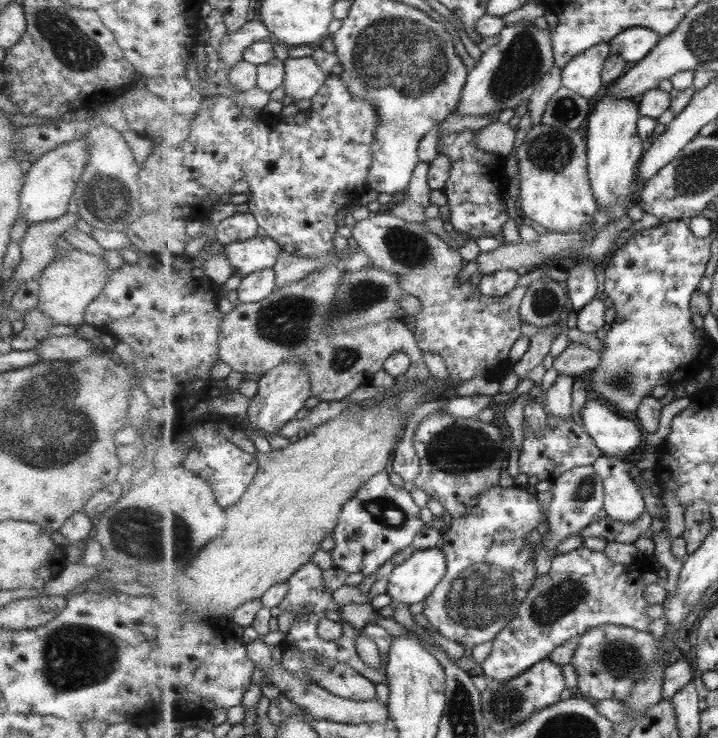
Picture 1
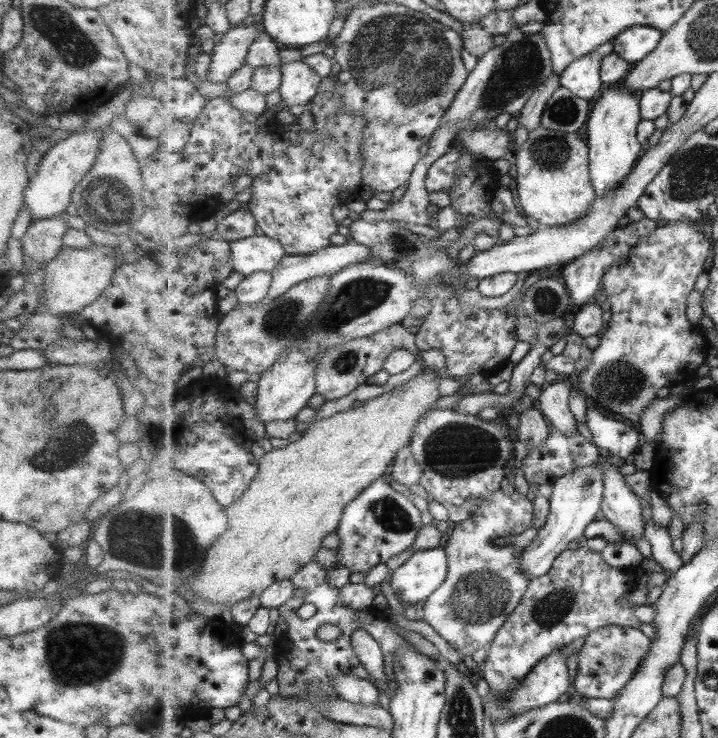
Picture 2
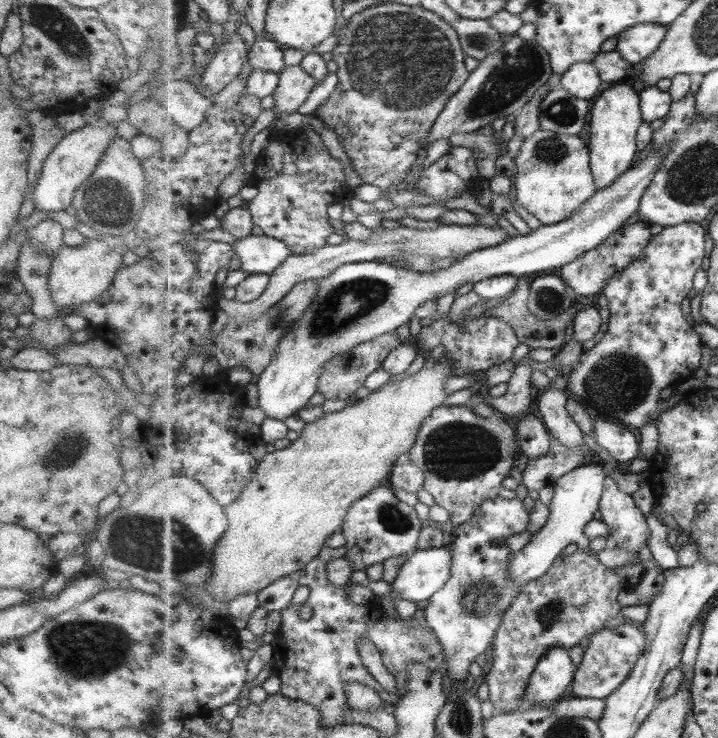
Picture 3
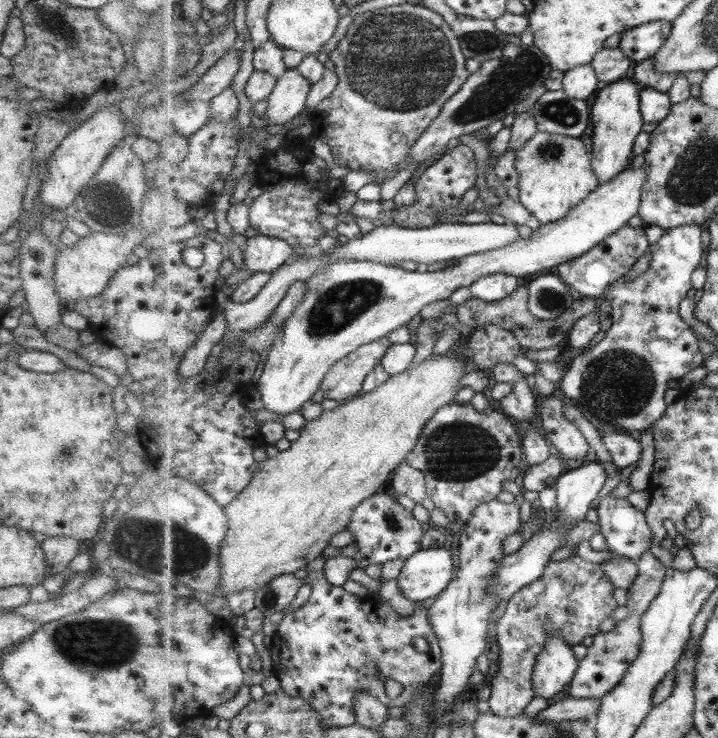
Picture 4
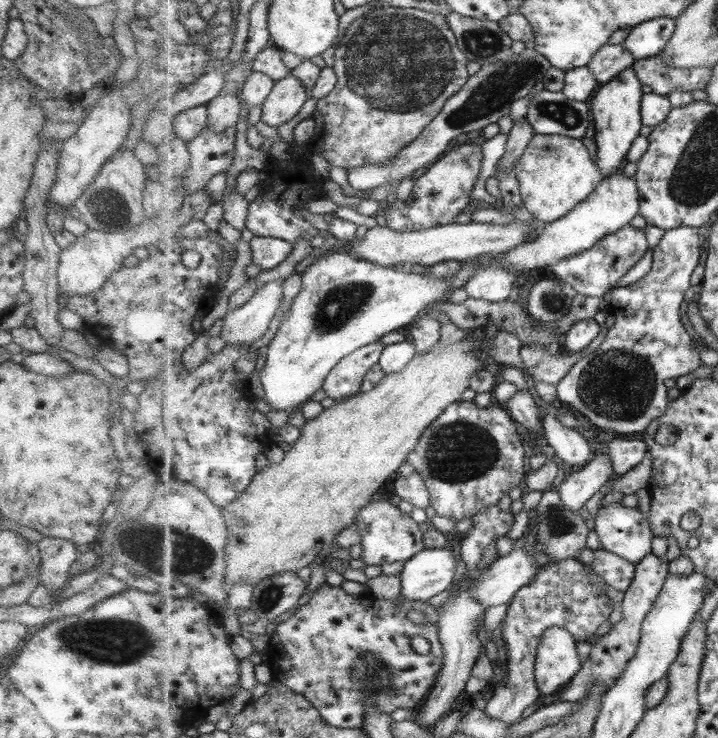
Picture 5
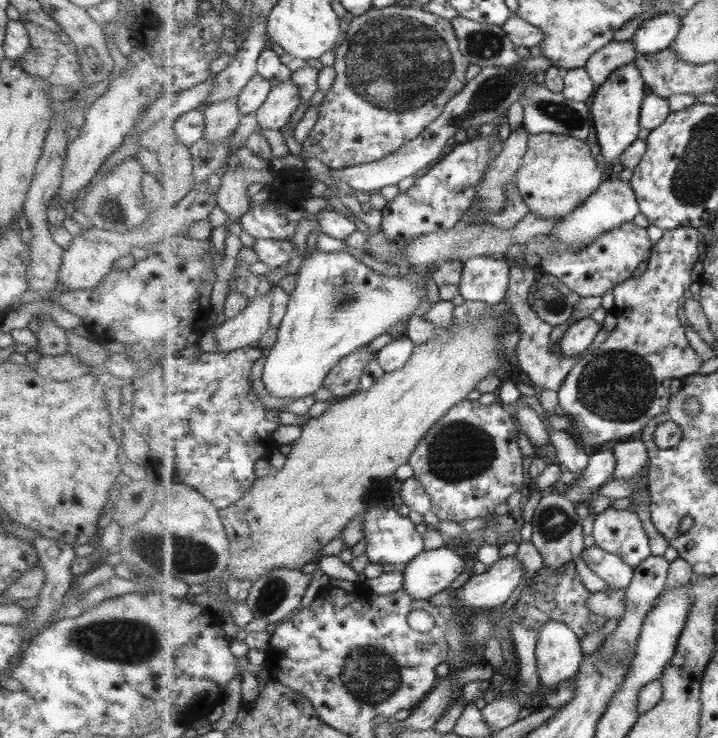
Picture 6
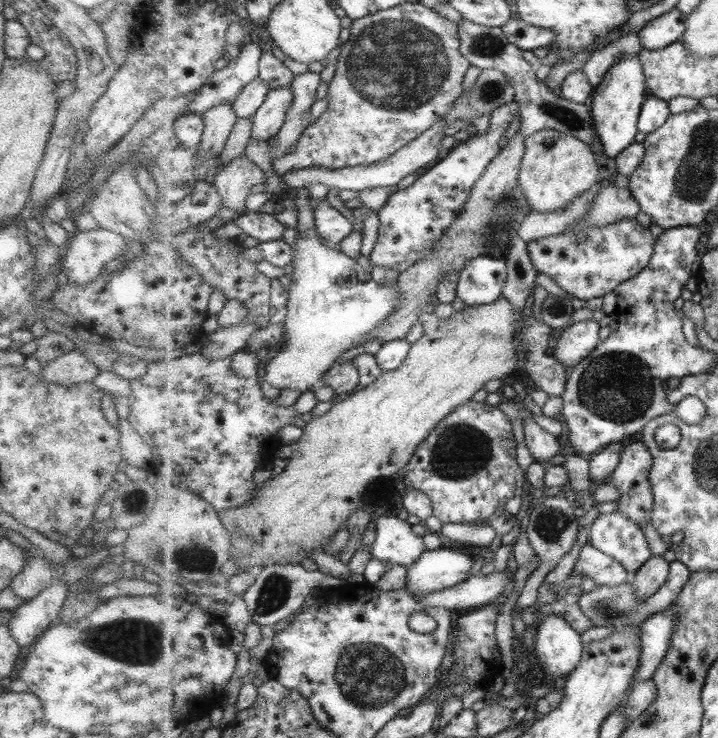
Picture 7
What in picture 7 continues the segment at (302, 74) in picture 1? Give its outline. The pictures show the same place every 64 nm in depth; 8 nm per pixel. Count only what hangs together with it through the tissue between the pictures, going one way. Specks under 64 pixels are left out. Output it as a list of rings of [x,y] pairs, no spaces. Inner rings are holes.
[[[291,85],[271,89],[263,106],[252,118],[250,139],[267,141],[275,137],[286,123],[287,112],[294,103],[295,95]]]

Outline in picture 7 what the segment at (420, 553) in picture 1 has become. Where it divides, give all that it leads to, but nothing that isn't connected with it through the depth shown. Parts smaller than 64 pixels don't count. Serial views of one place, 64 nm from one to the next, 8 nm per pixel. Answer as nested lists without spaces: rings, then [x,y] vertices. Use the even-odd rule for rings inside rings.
[[[445,546],[437,550],[427,550],[417,563],[408,568],[409,576],[405,588],[410,592],[423,592],[423,594],[427,594],[427,592],[454,587],[471,577],[469,570],[473,568],[474,561],[475,557],[468,555],[468,553],[464,554],[450,548],[445,548]]]

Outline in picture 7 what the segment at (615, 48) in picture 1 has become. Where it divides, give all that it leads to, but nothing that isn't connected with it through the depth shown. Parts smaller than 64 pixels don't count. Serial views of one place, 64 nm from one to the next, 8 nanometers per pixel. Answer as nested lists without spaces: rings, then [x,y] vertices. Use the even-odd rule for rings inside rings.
[[[677,9],[647,22],[645,28],[638,34],[643,48],[659,50],[679,42],[686,32],[687,22],[688,13]]]

